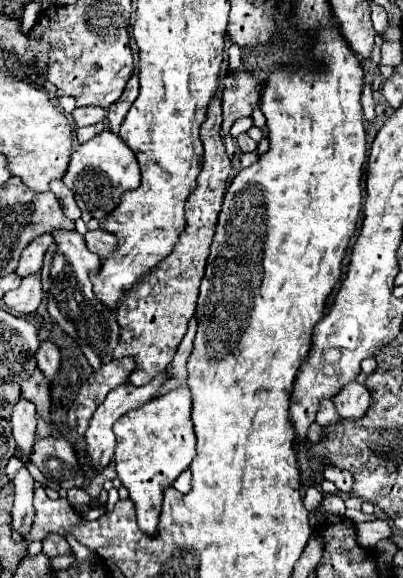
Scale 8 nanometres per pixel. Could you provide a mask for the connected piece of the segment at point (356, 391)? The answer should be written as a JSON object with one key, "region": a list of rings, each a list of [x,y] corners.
{"region":[[[351,382],[333,396],[333,404],[341,418],[357,420],[357,418],[365,416],[367,408],[371,404],[371,394],[363,384]]]}

